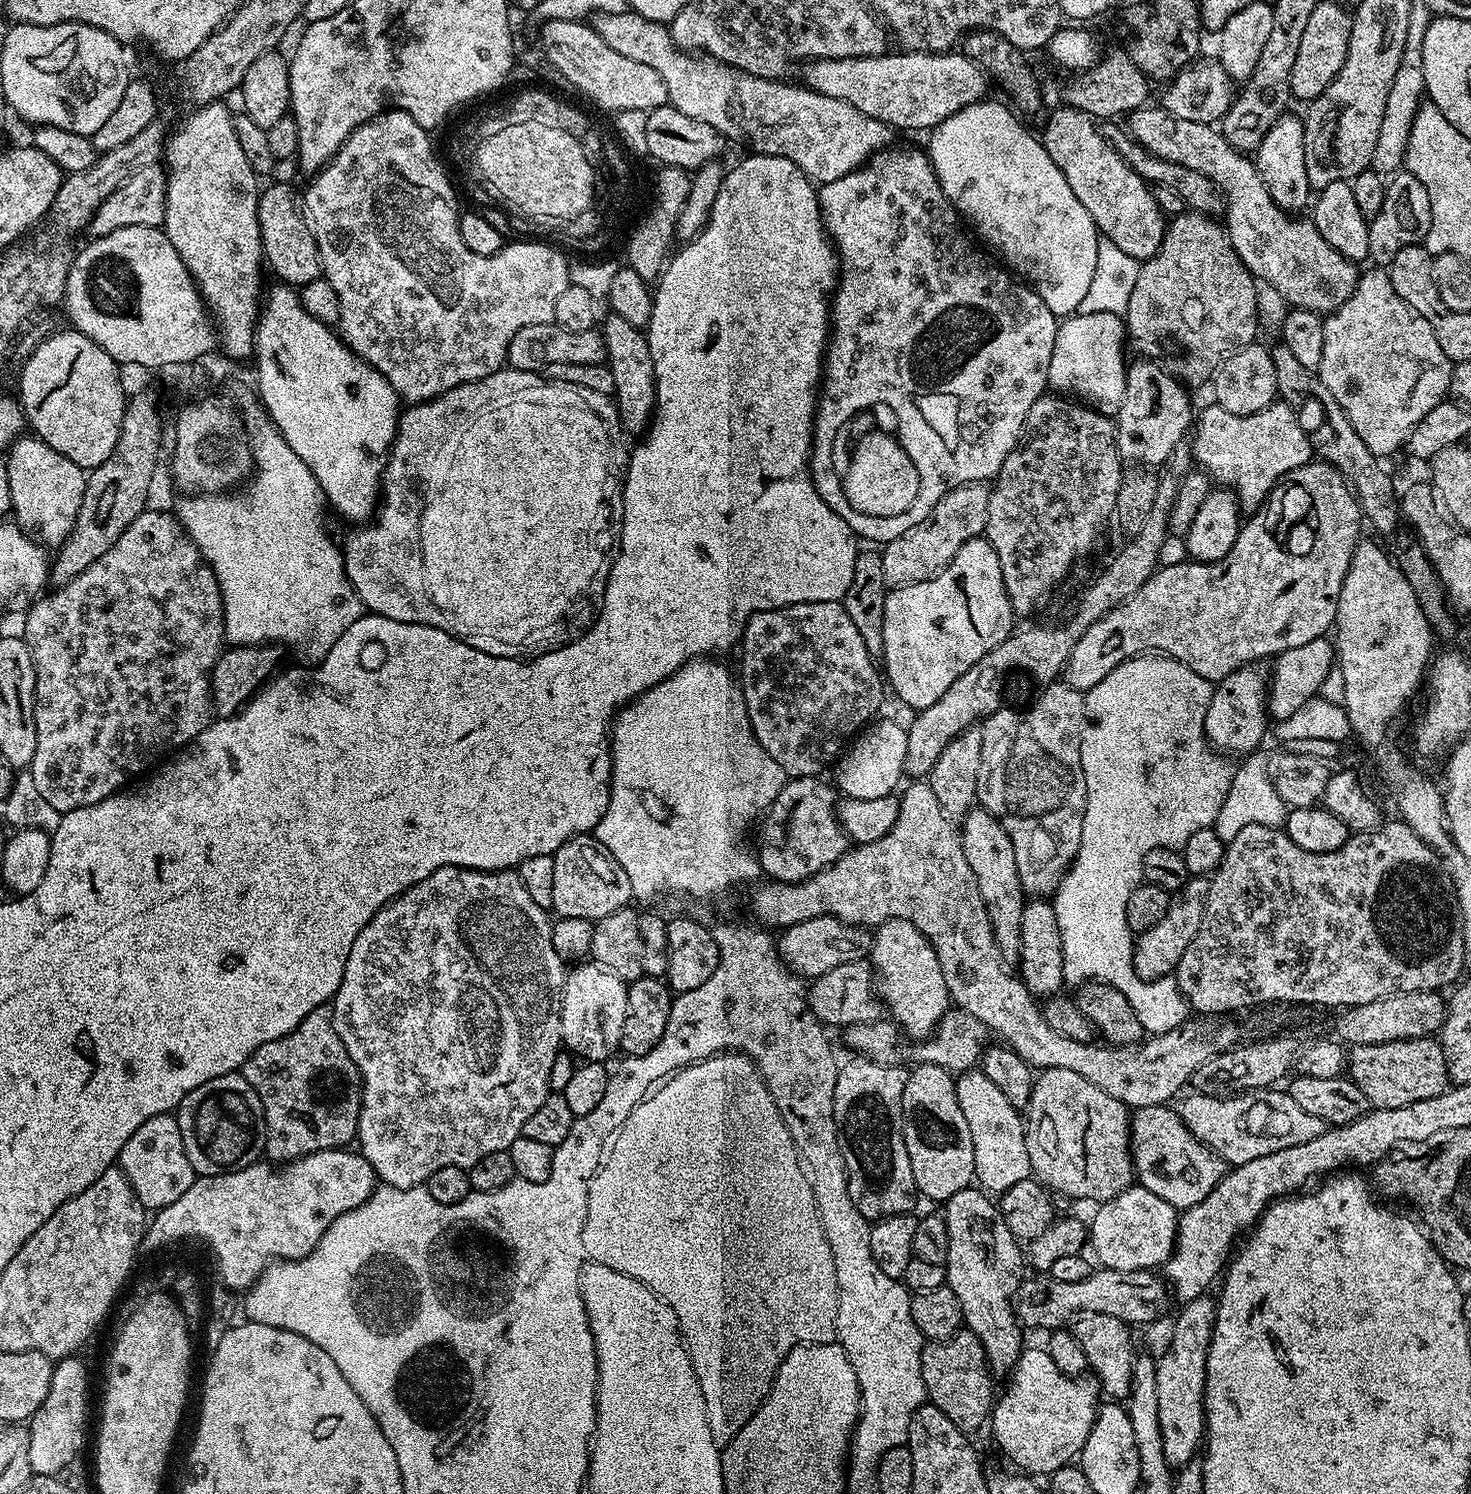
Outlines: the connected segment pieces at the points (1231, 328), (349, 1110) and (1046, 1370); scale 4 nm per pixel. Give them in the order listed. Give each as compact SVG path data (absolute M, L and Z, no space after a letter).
M1195 210L1179 212L1171 217L1160 249L1140 265L1128 310L1122 316L1126 325L1127 347L1131 351L1133 348L1141 357L1163 361L1171 375L1185 385L1204 384L1207 380L1209 383L1226 357L1257 339L1255 284L1248 267L1236 257L1225 225L1219 219Z
M327 1007L316 1008L290 1034L258 1046L242 1074L262 1102L266 1156L272 1162L299 1160L311 1152L344 1148L356 1140L360 1117L360 1072L354 1066Z
M1032 1346L1020 1353L1008 1382L1008 1389L1001 1396L999 1393L990 1413L992 1436L1005 1458L1024 1474L1051 1474L1073 1463L1086 1446L1096 1421L1097 1385L1088 1378L1062 1374L1047 1350Z

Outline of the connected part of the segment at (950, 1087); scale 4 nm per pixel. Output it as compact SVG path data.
M918 1064L908 1072L906 1090L902 1090L902 1118L904 1141L910 1154L910 1170L914 1170L914 1182L921 1197L943 1202L958 1190L973 1183L974 1143L965 1115L958 1106L953 1073L942 1066Z

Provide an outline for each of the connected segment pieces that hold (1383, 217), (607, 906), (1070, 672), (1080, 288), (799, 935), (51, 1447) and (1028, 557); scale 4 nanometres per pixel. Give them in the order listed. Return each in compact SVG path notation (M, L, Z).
M1407 170L1395 173L1385 185L1386 198L1382 208L1369 221L1368 254L1369 259L1379 267L1389 267L1399 250L1408 245L1421 243L1430 228L1430 198L1422 182Z
M585 834L570 838L556 852L552 853L554 862L554 886L553 886L553 904L551 911L557 917L566 918L586 918L590 921L606 918L606 914L614 914L614 910L622 910L633 903L632 887L630 878L626 878L626 870L618 866L614 854L602 846L602 842L596 840L595 835Z
M1309 462L1303 464L1301 468L1289 472L1284 479L1277 480L1272 491L1269 492L1267 500L1241 523L1238 538L1234 542L1230 554L1226 554L1226 558L1213 564L1185 562L1157 567L1156 571L1152 573L1152 577L1131 598L1124 600L1119 606L1109 610L1102 618L1098 618L1098 622L1089 626L1078 638L1074 650L1070 650L1070 658L1062 673L1063 683L1079 692L1089 692L1091 688L1098 686L1098 682L1102 682L1102 678L1106 678L1106 674L1110 674L1110 670L1114 670L1122 662L1132 660L1135 656L1145 654L1171 656L1173 660L1182 662L1187 668L1194 670L1194 674L1213 682L1219 682L1231 672L1237 672L1239 668L1245 667L1251 662L1260 662L1256 660L1264 660L1267 656L1275 658L1286 650L1294 650L1294 646L1306 646L1306 642L1314 642L1327 637L1333 631L1336 623L1338 594L1342 594L1342 582L1346 578L1346 570L1350 570L1350 558L1361 539L1360 524L1362 525L1360 504L1349 484L1344 480L1343 474L1334 465L1328 463Z
M985 98L958 110L958 114L950 114L950 118L931 129L926 155L948 201L970 228L972 223L971 231L1004 255L1003 263L1027 281L1057 318L1067 318L1077 311L1090 287L1101 235L1043 143L1037 137L1035 140L1020 125L1021 117L1004 104Z
M833 916L806 918L806 922L798 922L783 929L778 936L778 951L785 966L801 978L815 978L826 974L826 970L834 970L834 966L846 966L846 962L858 962L865 959L872 950L873 933L859 924L847 924Z
M79 1355L55 1361L50 1378L50 1394L38 1406L28 1424L30 1466L38 1476L55 1476L84 1448L84 1419L88 1416L88 1368Z
M1045 394L1030 406L1030 414L1024 423L1022 439L1018 447L1002 462L1002 470L994 477L988 494L988 526L986 539L992 544L994 554L998 554L998 566L1002 566L1002 582L1006 586L1006 594L1010 598L1010 606L1017 617L1032 616L1052 596L1052 591L1060 584L1064 571L1095 542L1104 528L1104 523L1109 523L1110 517L1116 510L1116 499L1122 479L1122 457L1116 449L1116 421L1111 416L1103 416L1095 407L1085 406L1083 403L1071 404L1071 399L1060 394Z

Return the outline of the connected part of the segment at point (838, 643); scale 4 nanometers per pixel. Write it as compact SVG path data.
M838 600L802 602L788 608L754 613L744 627L739 652L738 683L744 693L750 726L762 750L766 750L766 754L782 766L788 778L820 776L823 768L841 755L846 742L851 741L877 715L875 712L880 708L880 699L886 693L877 661L870 650L866 650L862 634L858 634L854 622L850 622L850 614L846 614L843 603Z

